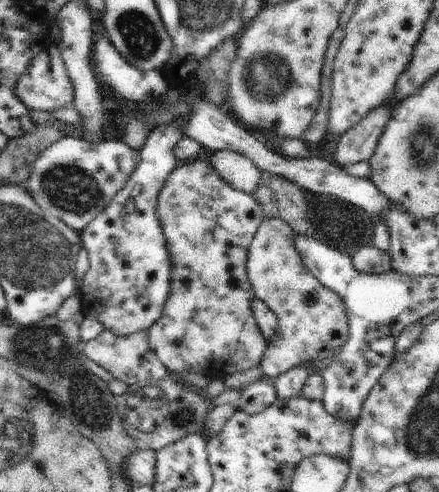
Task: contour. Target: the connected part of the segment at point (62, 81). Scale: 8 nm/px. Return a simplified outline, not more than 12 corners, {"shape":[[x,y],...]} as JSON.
{"shape":[[55,41],[17,81],[31,110],[73,107],[74,85]]}

